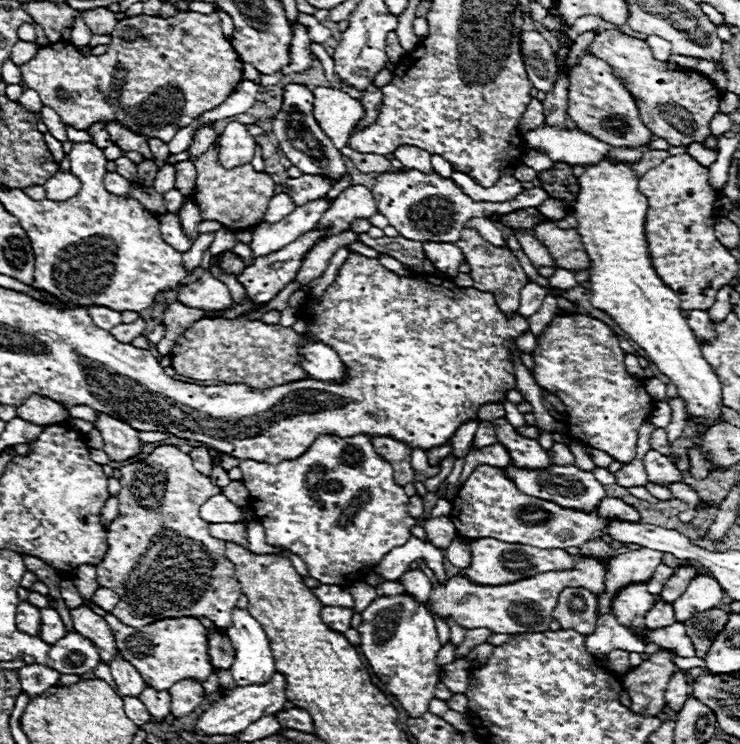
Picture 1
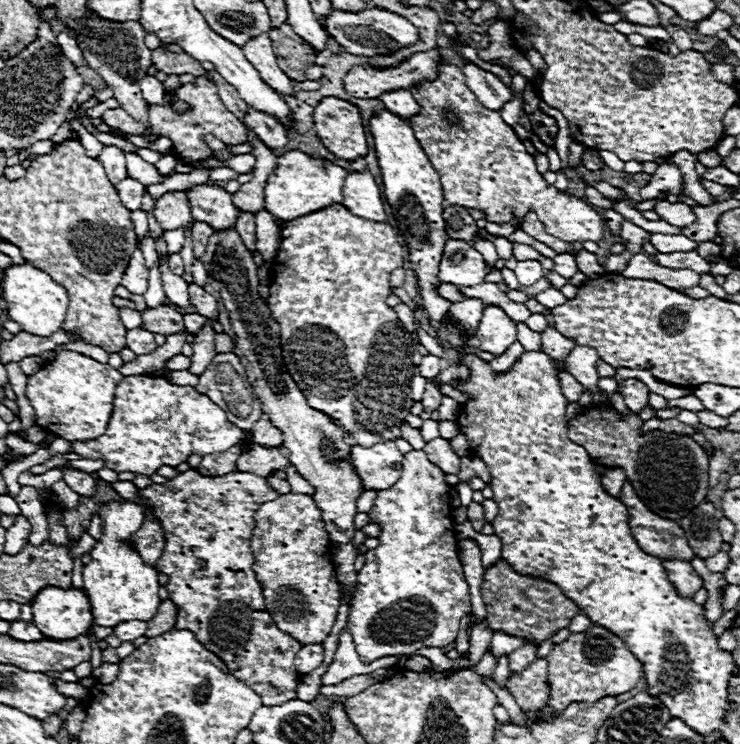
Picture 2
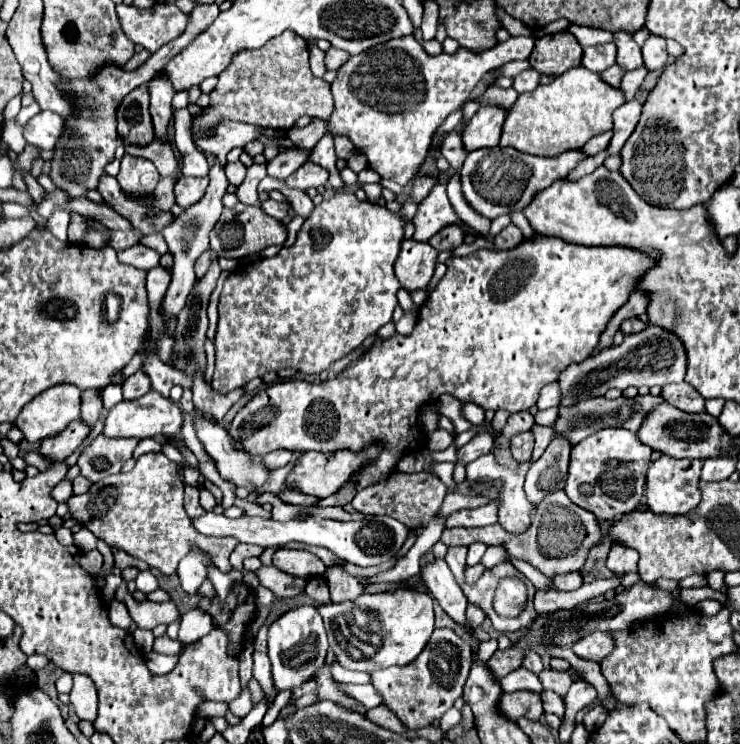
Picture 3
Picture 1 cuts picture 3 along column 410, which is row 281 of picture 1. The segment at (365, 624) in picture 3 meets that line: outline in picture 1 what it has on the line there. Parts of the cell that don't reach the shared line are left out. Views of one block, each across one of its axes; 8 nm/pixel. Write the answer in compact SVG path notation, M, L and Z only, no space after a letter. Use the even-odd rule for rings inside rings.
M600 160L596 164L584 166L584 174L578 178L580 192L576 196L576 206L574 206L574 216L578 220L578 234L582 236L584 248L588 250L590 256L590 304L608 316L616 320L616 324L638 344L646 350L648 358L658 366L662 374L670 378L670 382L678 388L678 396L686 400L688 406L688 418L706 418L706 426L718 422L720 410L718 406L722 404L722 392L720 392L720 382L712 368L708 366L706 358L702 356L700 344L694 336L694 332L688 328L688 322L684 314L678 310L678 296L676 292L668 290L664 282L656 276L650 260L648 260L648 244L644 236L644 214L646 214L646 198L638 194L638 178L634 176L632 168L624 162L614 162L614 160Z

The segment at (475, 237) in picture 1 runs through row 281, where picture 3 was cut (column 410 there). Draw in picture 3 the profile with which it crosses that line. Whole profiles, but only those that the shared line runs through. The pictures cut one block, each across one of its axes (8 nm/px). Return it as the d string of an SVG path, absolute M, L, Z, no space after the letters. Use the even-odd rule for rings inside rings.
M394 472L384 482L360 490L352 500L352 506L362 514L392 516L402 524L406 524L408 528L426 528L428 522L434 518L434 514L440 510L444 496L446 496L444 482L440 482L440 478L430 472L416 472L416 474Z

